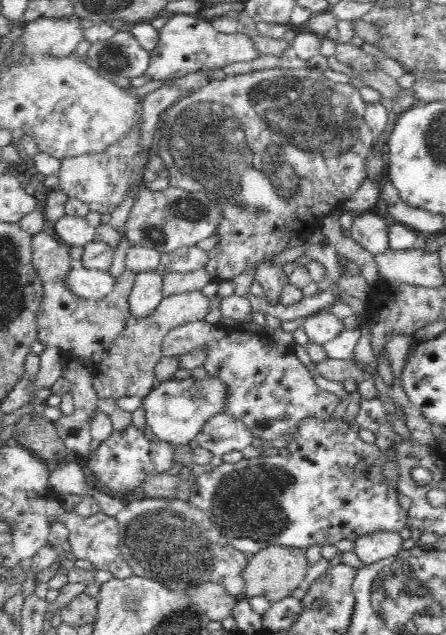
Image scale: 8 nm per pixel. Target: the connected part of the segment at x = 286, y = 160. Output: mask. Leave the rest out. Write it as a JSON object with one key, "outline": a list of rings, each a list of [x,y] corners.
{"outline":[[[321,54],[307,60],[308,70],[267,69],[253,71],[250,73],[227,76],[224,80],[211,80],[202,88],[191,93],[183,92],[178,99],[169,106],[159,117],[155,129],[155,138],[151,143],[151,149],[155,149],[155,169],[159,169],[159,181],[155,181],[155,189],[151,191],[163,191],[167,187],[178,187],[189,193],[207,194],[211,201],[219,202],[223,218],[220,220],[218,231],[213,235],[219,239],[215,247],[206,251],[207,261],[204,269],[213,281],[232,281],[233,277],[245,273],[247,269],[253,269],[254,279],[262,286],[264,297],[270,305],[281,304],[281,293],[290,283],[290,276],[283,272],[283,266],[275,263],[275,258],[285,251],[292,238],[306,239],[306,232],[313,234],[316,230],[323,228],[324,218],[334,210],[343,209],[343,205],[351,199],[359,190],[361,185],[369,178],[367,161],[371,154],[371,143],[374,141],[374,133],[364,121],[367,102],[361,98],[361,92],[351,84],[335,83],[326,78],[323,71],[328,69],[326,57]]]}

